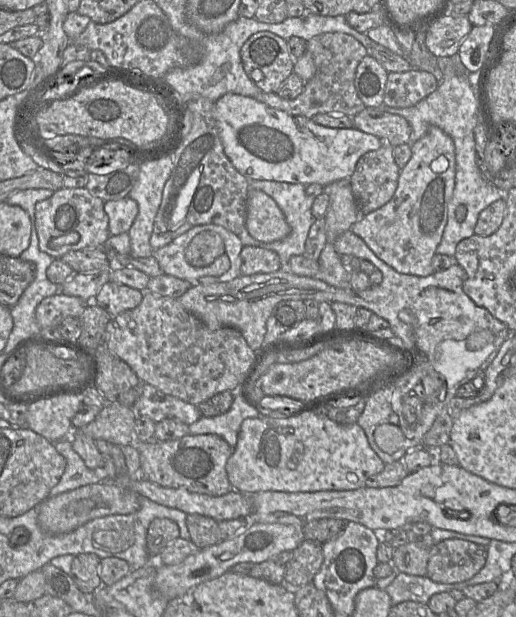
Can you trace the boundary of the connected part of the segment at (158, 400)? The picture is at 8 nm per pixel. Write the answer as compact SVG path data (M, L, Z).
M143 383L142 394L133 409L138 416L147 416L155 423L176 418L190 426L202 416L197 405L166 394L147 383Z

